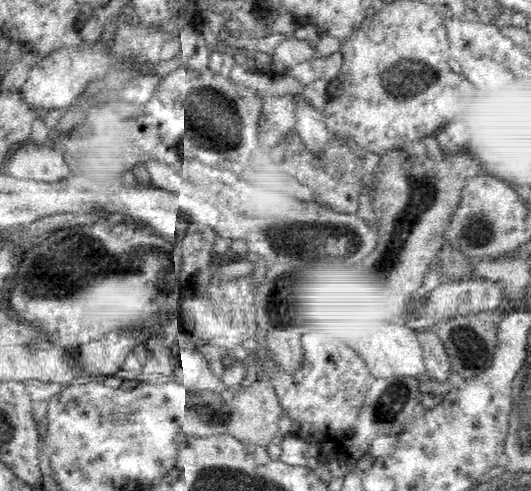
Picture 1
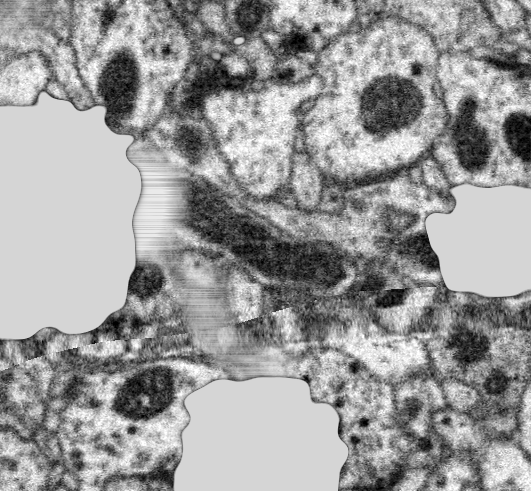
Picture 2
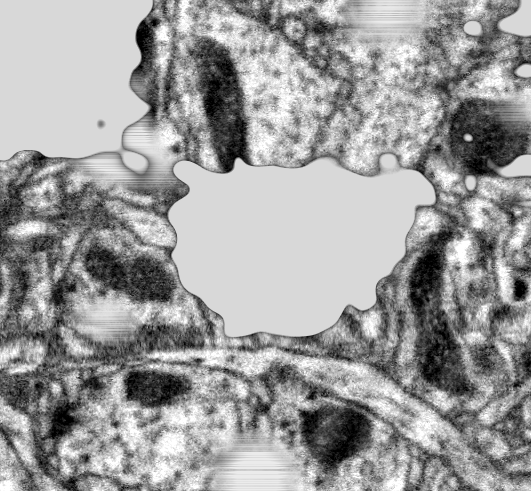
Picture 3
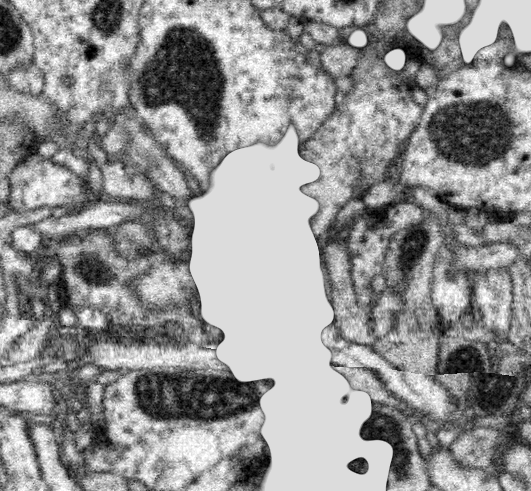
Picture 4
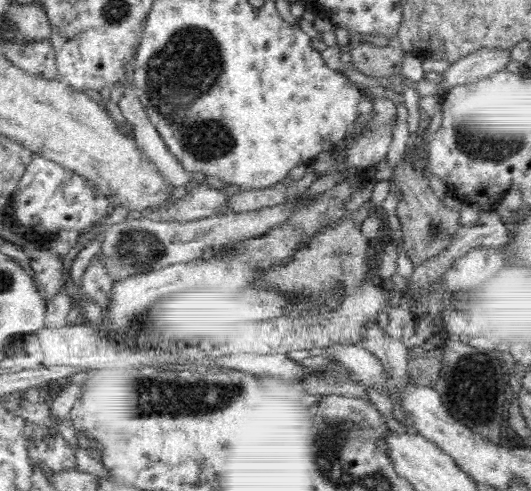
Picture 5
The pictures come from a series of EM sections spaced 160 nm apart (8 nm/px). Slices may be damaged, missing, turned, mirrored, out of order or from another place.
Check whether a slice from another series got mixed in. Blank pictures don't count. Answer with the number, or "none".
none

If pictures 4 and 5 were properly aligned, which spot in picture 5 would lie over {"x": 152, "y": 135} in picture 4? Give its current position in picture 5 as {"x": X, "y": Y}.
{"x": 169, "y": 137}

